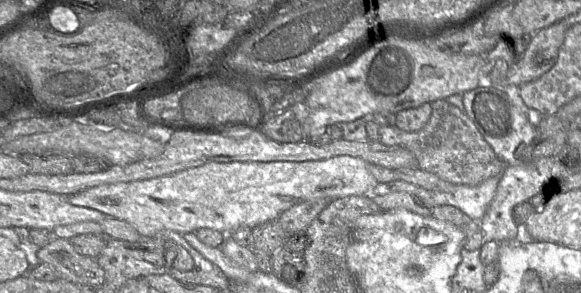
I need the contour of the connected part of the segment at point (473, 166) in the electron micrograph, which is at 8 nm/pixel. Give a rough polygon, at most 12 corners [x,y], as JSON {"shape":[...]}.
{"shape":[[438,99],[416,132],[380,126],[419,169],[475,186],[506,165],[466,113]]}

